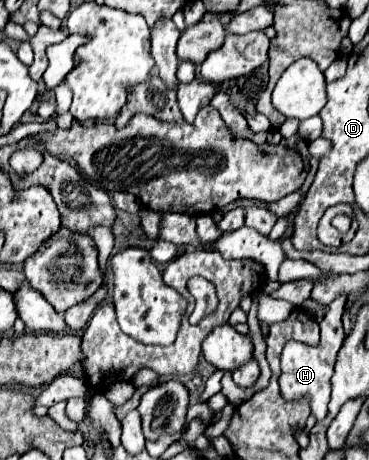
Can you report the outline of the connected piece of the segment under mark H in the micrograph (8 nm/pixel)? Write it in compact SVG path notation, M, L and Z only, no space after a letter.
M346 295L336 297L320 321L322 333L318 345L306 345L298 341L288 341L282 351L282 375L280 375L280 393L286 401L300 401L306 397L310 401L310 413L320 423L326 419L328 403L331 395L331 377L334 373L334 364L337 353L344 341L344 325L342 325L342 311L346 305Z

